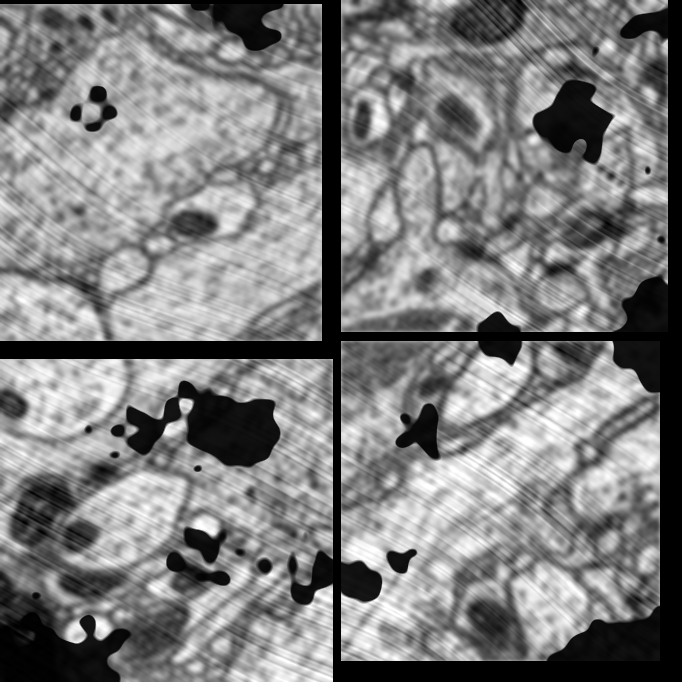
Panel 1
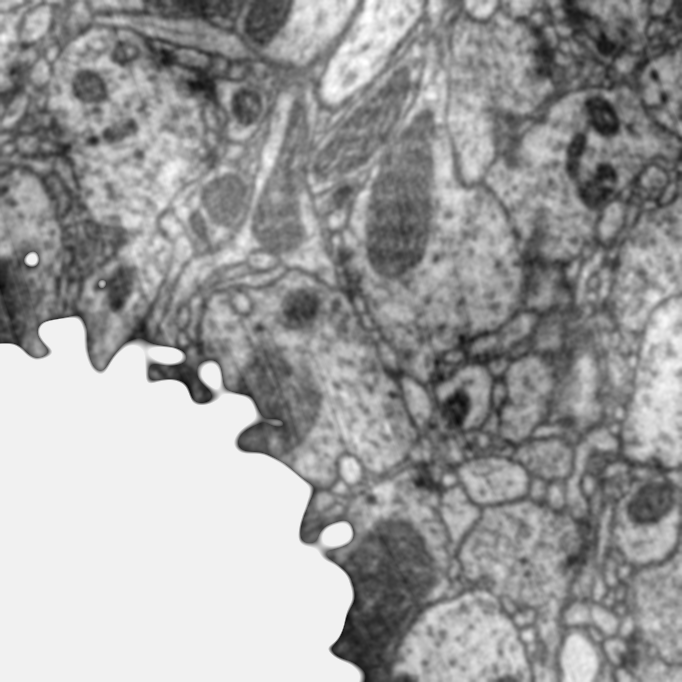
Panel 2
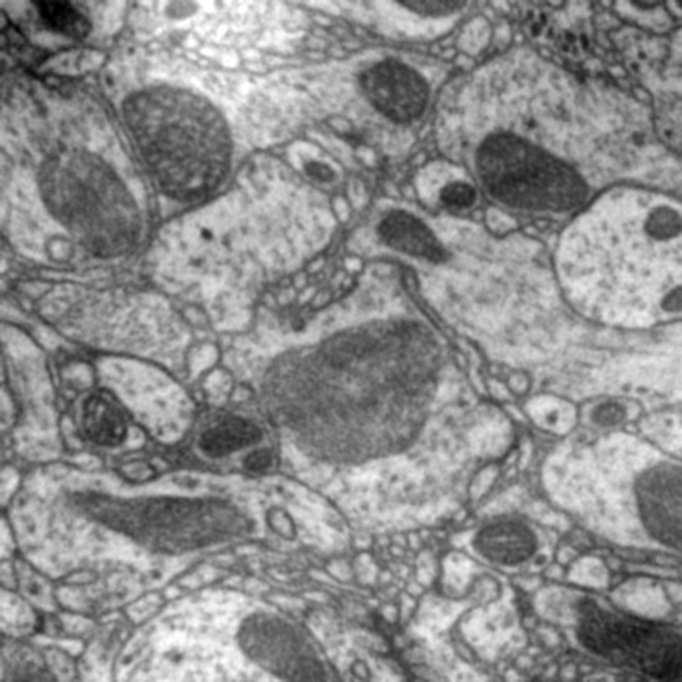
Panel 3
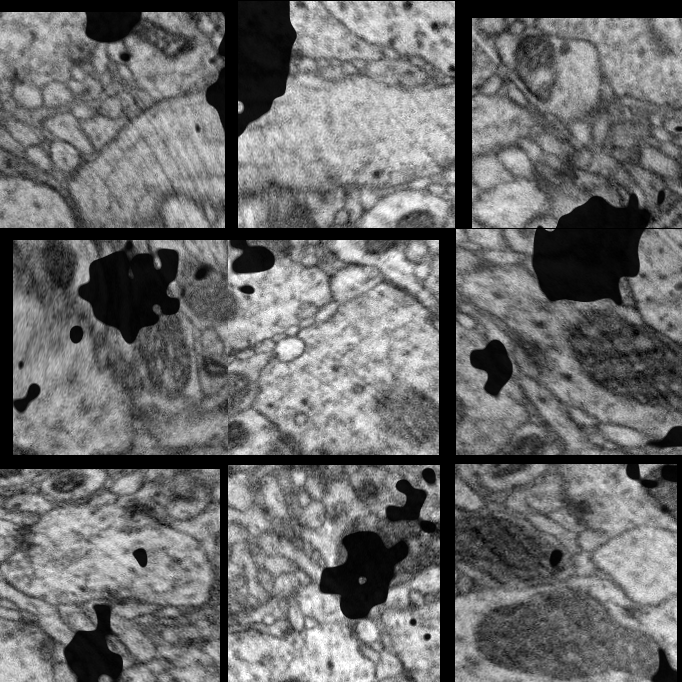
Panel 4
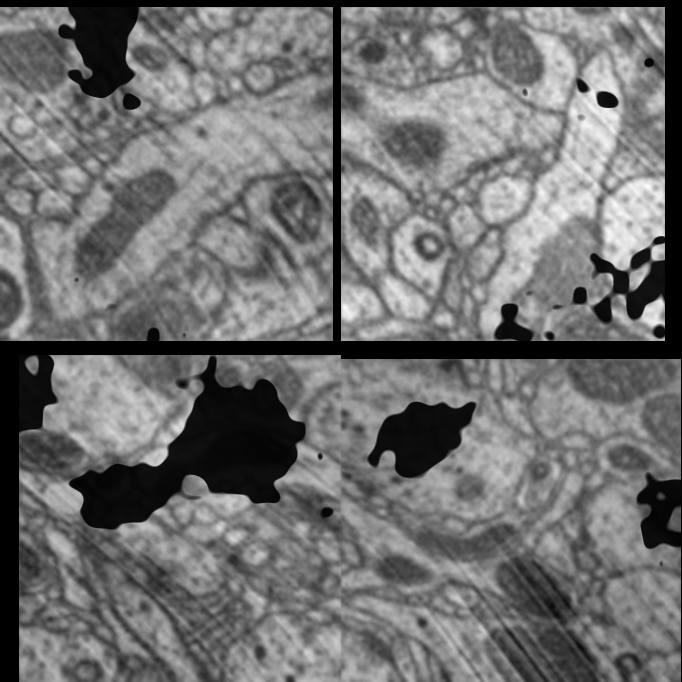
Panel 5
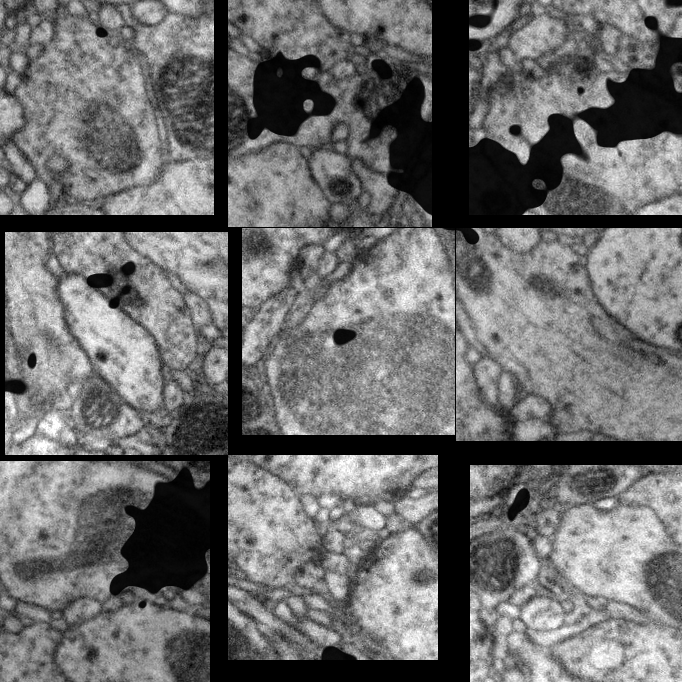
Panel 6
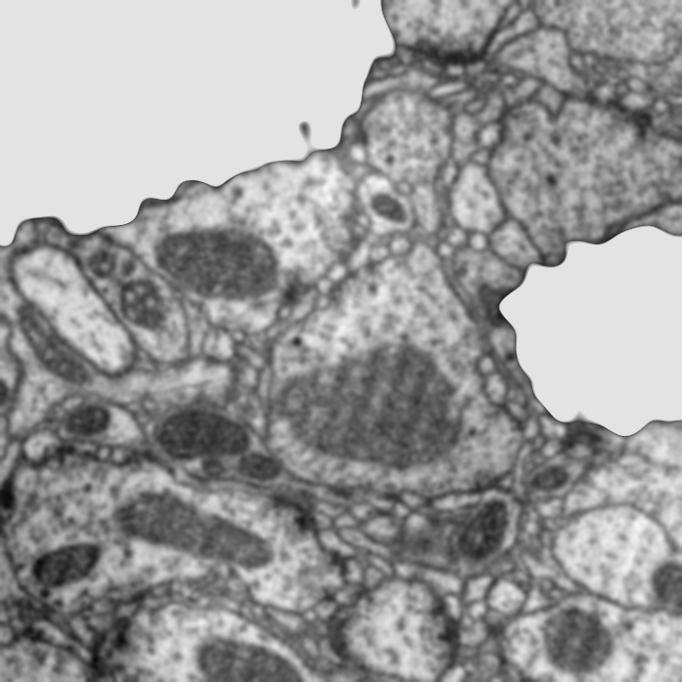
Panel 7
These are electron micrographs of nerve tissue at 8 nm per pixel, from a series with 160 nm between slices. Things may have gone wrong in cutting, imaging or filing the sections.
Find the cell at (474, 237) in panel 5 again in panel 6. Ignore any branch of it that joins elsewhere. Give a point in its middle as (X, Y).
(519, 233)

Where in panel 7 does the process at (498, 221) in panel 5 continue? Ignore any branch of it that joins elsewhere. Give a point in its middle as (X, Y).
(474, 202)

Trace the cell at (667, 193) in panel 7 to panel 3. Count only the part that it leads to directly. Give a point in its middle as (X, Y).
(528, 131)

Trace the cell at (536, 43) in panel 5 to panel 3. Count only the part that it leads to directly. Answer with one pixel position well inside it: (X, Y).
(474, 37)

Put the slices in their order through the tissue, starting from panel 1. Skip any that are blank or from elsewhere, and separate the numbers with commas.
1, 3, 6, 7, 2, 4, 5

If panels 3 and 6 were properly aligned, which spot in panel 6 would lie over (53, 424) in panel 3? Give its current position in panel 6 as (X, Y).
(47, 388)

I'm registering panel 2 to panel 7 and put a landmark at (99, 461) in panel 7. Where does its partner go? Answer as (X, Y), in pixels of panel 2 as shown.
(211, 122)

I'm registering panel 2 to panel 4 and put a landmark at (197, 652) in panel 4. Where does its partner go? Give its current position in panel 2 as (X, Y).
(34, 214)

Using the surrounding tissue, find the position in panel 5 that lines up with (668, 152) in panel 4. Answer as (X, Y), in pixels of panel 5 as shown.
(629, 131)

